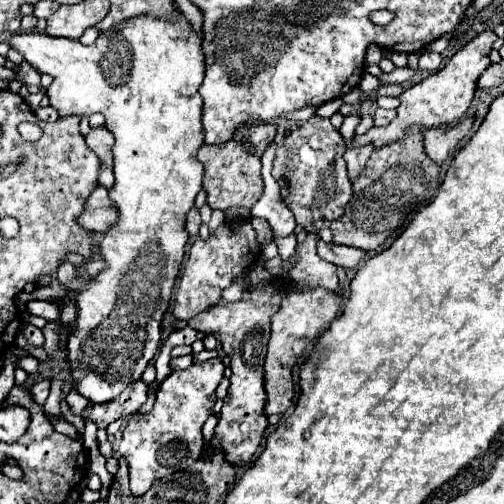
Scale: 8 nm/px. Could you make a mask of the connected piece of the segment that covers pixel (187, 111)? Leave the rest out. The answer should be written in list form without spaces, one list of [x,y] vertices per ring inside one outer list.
[[[176,8],[172,10],[170,18],[148,18],[144,16],[134,16],[128,18],[124,22],[118,22],[116,26],[112,26],[110,30],[100,32],[98,40],[90,46],[84,46],[78,40],[68,40],[68,38],[54,38],[48,34],[38,34],[38,32],[28,32],[28,34],[12,34],[10,40],[10,48],[14,48],[16,52],[20,52],[24,56],[24,60],[36,68],[40,74],[50,74],[54,78],[52,86],[50,86],[50,106],[54,106],[60,116],[90,116],[94,112],[104,114],[106,118],[106,128],[114,134],[116,142],[114,142],[114,176],[116,182],[110,190],[110,198],[114,200],[118,214],[120,214],[120,222],[108,230],[104,234],[104,240],[100,242],[100,254],[106,260],[108,268],[104,272],[100,272],[88,286],[84,286],[78,296],[76,296],[76,308],[78,308],[78,320],[72,324],[70,328],[70,336],[68,336],[68,360],[72,366],[72,374],[74,374],[74,382],[78,384],[80,394],[84,394],[90,402],[108,402],[110,398],[116,398],[116,394],[120,394],[132,380],[140,378],[144,368],[148,366],[148,362],[154,358],[158,344],[160,344],[160,322],[164,312],[168,310],[170,304],[170,294],[172,294],[172,286],[174,280],[180,272],[180,264],[184,260],[184,244],[188,240],[188,232],[184,230],[184,222],[186,222],[186,214],[188,210],[194,206],[194,198],[196,194],[202,190],[202,166],[196,158],[198,148],[204,144],[204,134],[202,134],[202,96],[198,92],[202,78],[204,78],[204,54],[202,54],[202,38],[200,34],[196,34],[190,26],[190,22],[186,20],[186,16]]]

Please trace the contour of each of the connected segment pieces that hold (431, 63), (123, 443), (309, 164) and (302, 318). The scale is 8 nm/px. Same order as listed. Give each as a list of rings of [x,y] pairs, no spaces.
[[[422,50],[422,54],[420,54],[420,68],[422,68],[422,70],[436,72],[436,70],[440,68],[440,62],[442,62],[442,56],[440,56],[438,52]]]
[[[212,358],[202,364],[192,364],[186,370],[172,372],[156,390],[156,404],[148,414],[132,414],[122,440],[120,440],[120,456],[126,458],[130,468],[130,492],[134,496],[142,496],[148,488],[174,472],[186,470],[204,454],[204,436],[202,426],[206,418],[212,414],[216,396],[214,390],[224,378],[224,362],[222,358]]]
[[[312,116],[310,120],[296,122],[280,118],[276,126],[276,158],[272,176],[280,184],[282,200],[292,210],[296,224],[308,232],[318,232],[330,226],[332,220],[344,214],[344,206],[352,198],[352,182],[346,172],[344,152],[346,140],[328,118]]]
[[[312,288],[312,290],[288,290],[282,296],[280,310],[272,316],[272,334],[268,342],[268,354],[266,354],[266,390],[268,390],[268,406],[266,414],[282,414],[286,412],[296,396],[294,380],[292,380],[292,368],[296,366],[298,358],[304,354],[308,346],[314,344],[314,340],[322,334],[324,326],[330,324],[340,310],[342,296],[338,296],[332,290],[326,288]]]

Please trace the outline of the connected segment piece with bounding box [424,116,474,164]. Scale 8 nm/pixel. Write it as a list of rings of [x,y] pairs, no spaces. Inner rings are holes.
[[[468,116],[464,120],[460,120],[460,124],[448,126],[442,130],[442,126],[438,128],[428,128],[424,132],[424,146],[426,146],[426,154],[436,162],[442,164],[446,162],[454,150],[458,148],[458,144],[468,136],[470,128],[474,124],[474,118]]]

